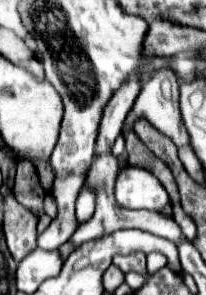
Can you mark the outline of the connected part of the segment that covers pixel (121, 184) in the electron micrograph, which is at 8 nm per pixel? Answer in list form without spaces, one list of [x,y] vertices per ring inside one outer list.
[[[129,166],[119,172],[115,184],[115,198],[123,208],[161,210],[169,204],[163,184],[145,168]]]

